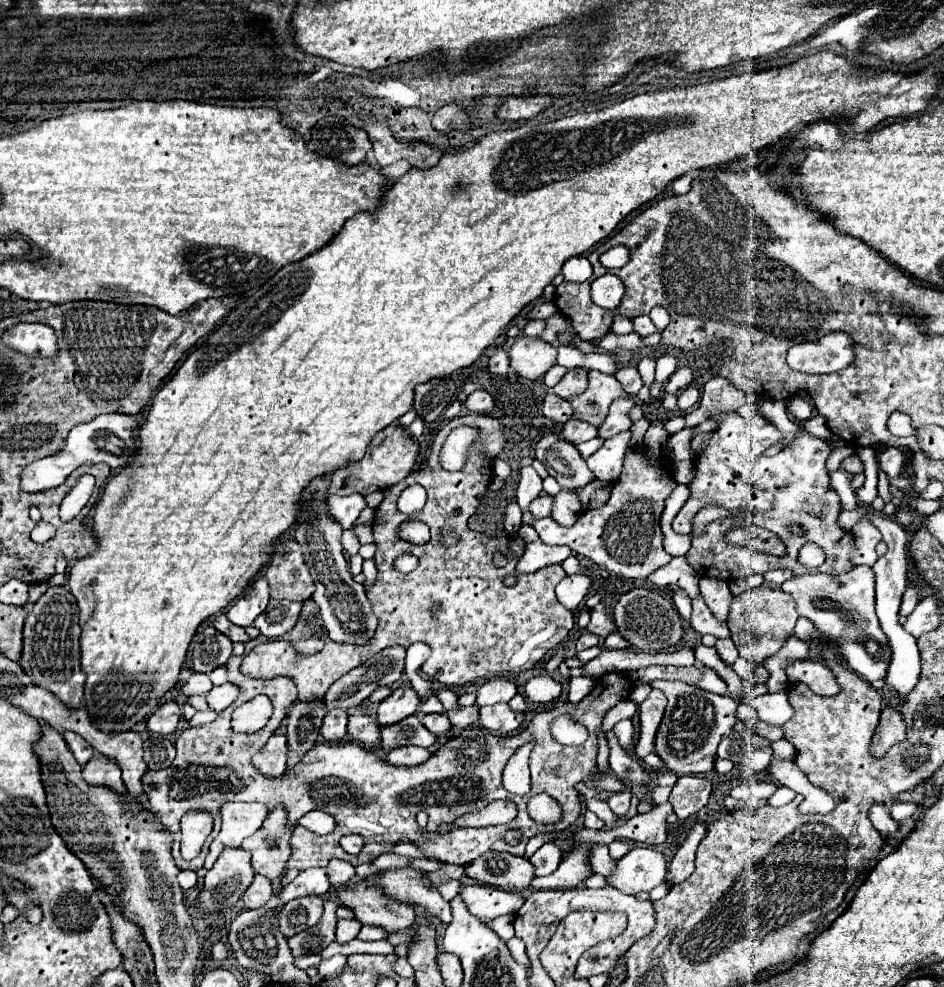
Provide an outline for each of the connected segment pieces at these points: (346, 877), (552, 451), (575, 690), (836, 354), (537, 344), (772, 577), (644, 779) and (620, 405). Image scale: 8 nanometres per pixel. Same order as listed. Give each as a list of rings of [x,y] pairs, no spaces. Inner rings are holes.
[[[331,859],[327,865],[327,875],[329,875],[331,885],[345,885],[353,879],[355,868],[347,861]]]
[[[547,435],[541,441],[537,441],[535,459],[539,459],[545,465],[549,475],[563,489],[579,489],[595,481],[593,471],[587,467],[577,447],[559,439],[557,435]]]
[[[572,677],[569,681],[568,700],[578,703],[586,697],[595,687],[595,681],[590,677]]]
[[[829,333],[817,341],[793,345],[787,355],[791,369],[801,373],[833,373],[853,361],[853,341],[845,333]]]
[[[517,337],[509,351],[511,369],[525,379],[543,377],[557,359],[557,349],[537,337]]]
[[[775,569],[775,571],[767,571],[763,577],[765,577],[765,581],[771,581],[771,583],[783,583],[783,581],[787,581],[787,579],[791,579],[795,573],[793,571],[789,571],[789,569]]]
[[[607,731],[607,741],[609,741],[609,749],[611,749],[611,755],[609,755],[609,767],[613,771],[613,775],[617,779],[621,779],[623,783],[649,783],[649,773],[643,769],[643,765],[639,765],[639,761],[631,755],[627,755],[621,747],[619,747],[619,741],[611,731]]]
[[[617,397],[613,403],[611,403],[611,409],[609,409],[609,415],[605,419],[605,423],[601,425],[599,429],[599,437],[601,439],[609,439],[621,431],[627,431],[631,427],[631,421],[629,421],[629,415],[627,411],[635,405],[635,401],[631,397]]]

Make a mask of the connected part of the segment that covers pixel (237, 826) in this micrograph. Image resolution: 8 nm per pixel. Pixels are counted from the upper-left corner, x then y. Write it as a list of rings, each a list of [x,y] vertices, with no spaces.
[[[228,802],[221,807],[223,815],[223,827],[219,835],[213,839],[207,859],[205,859],[205,869],[211,869],[213,863],[217,861],[219,853],[225,847],[239,847],[243,839],[251,837],[267,817],[267,805],[263,803]]]

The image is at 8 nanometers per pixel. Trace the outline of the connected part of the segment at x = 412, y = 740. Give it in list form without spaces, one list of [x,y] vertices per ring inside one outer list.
[[[411,715],[403,719],[397,725],[381,727],[381,745],[383,749],[395,749],[401,745],[419,745],[419,747],[431,747],[437,741],[437,735],[431,735],[419,721],[417,715]]]

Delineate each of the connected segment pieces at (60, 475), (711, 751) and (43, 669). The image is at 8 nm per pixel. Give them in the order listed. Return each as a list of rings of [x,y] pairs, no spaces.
[[[119,413],[99,415],[89,423],[73,427],[65,441],[63,451],[55,453],[53,457],[45,457],[35,463],[29,463],[21,473],[21,489],[25,493],[43,493],[55,489],[63,485],[65,479],[71,475],[71,471],[77,469],[81,463],[107,463],[111,469],[125,467],[131,461],[131,457],[137,453],[139,445],[135,439],[137,435],[131,415],[119,415]]]
[[[653,681],[651,685],[661,689],[669,699],[663,721],[657,729],[655,753],[659,757],[675,757],[677,775],[711,771],[715,763],[717,745],[721,743],[721,739],[731,735],[731,729],[737,721],[735,711],[739,701],[735,703],[735,699],[727,695],[715,695],[695,685],[687,685],[679,681]]]
[[[49,587],[39,601],[33,605],[25,627],[23,627],[23,653],[19,659],[19,665],[23,667],[23,671],[35,681],[35,685],[49,689],[51,693],[55,693],[67,707],[77,709],[79,701],[83,697],[83,687],[85,687],[85,673],[81,671],[81,653],[79,653],[79,605],[75,601],[75,597],[69,593],[67,587]]]

